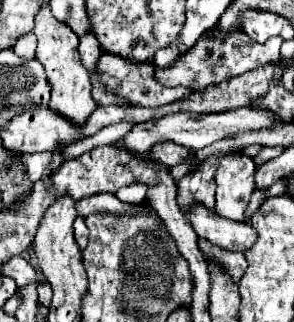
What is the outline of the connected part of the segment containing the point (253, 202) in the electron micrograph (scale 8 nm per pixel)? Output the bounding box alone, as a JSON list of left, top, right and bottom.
[245,189,267,221]

